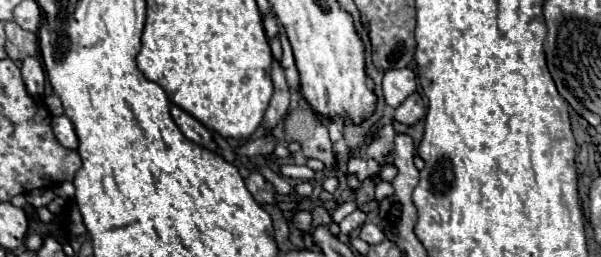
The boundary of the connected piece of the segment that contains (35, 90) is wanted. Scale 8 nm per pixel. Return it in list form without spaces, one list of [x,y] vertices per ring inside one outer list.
[[[28,57],[22,61],[22,77],[24,77],[26,89],[32,97],[38,97],[44,93],[46,75],[44,75],[44,69],[42,69],[42,63],[38,57]]]

